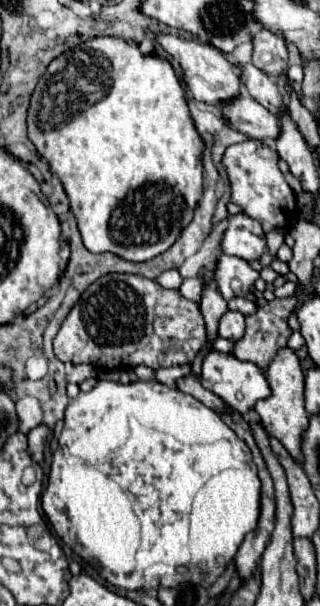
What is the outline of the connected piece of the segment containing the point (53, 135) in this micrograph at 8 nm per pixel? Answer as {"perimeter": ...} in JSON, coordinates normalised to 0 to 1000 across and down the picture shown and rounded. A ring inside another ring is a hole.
{"perimeter":[[[300,61],[300,64],[263,68],[244,78],[194,87],[150,107],[144,120],[131,124],[131,130],[119,134],[119,140],[106,147],[100,167],[94,167],[88,229],[119,246],[125,259],[138,259],[150,266],[156,282],[175,285],[181,295],[194,299],[200,315],[219,328],[219,348],[238,358],[238,368],[244,368],[244,378],[256,388],[256,401],[288,417],[356,417],[413,434],[450,434],[450,431],[494,424],[500,417],[513,417],[519,411],[531,411],[544,404],[563,381],[600,365],[606,342],[613,342],[619,328],[631,325],[631,246],[638,246],[638,236],[631,236],[625,223],[613,219],[613,210],[606,210],[594,183],[588,183],[588,167],[575,160],[575,147],[569,147],[538,107],[519,97],[494,97],[481,91],[450,94],[425,74],[406,74],[363,61]]]}

